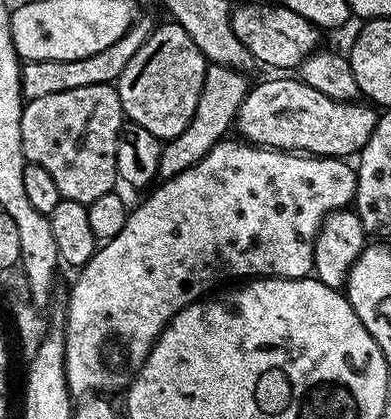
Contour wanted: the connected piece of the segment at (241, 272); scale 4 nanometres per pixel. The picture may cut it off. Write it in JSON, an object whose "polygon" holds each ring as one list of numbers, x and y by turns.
{"polygon":[[224,139,219,141,195,166,173,178,162,182,160,189,152,188,147,198,127,214,125,227,113,239,102,242,93,256,81,266,71,285,71,295,65,308,65,367,67,386,75,395,111,395,114,389,130,386,139,374,139,368,147,361,149,351,155,346,155,340,163,333,163,328,175,318,187,305,200,300,214,285,227,281,230,277,239,279,262,279,264,277,306,277,312,272,313,243,325,215,338,209,346,209,355,199,355,169,346,160,338,157,312,157,305,153,288,153,286,149,265,149,242,139]]}

